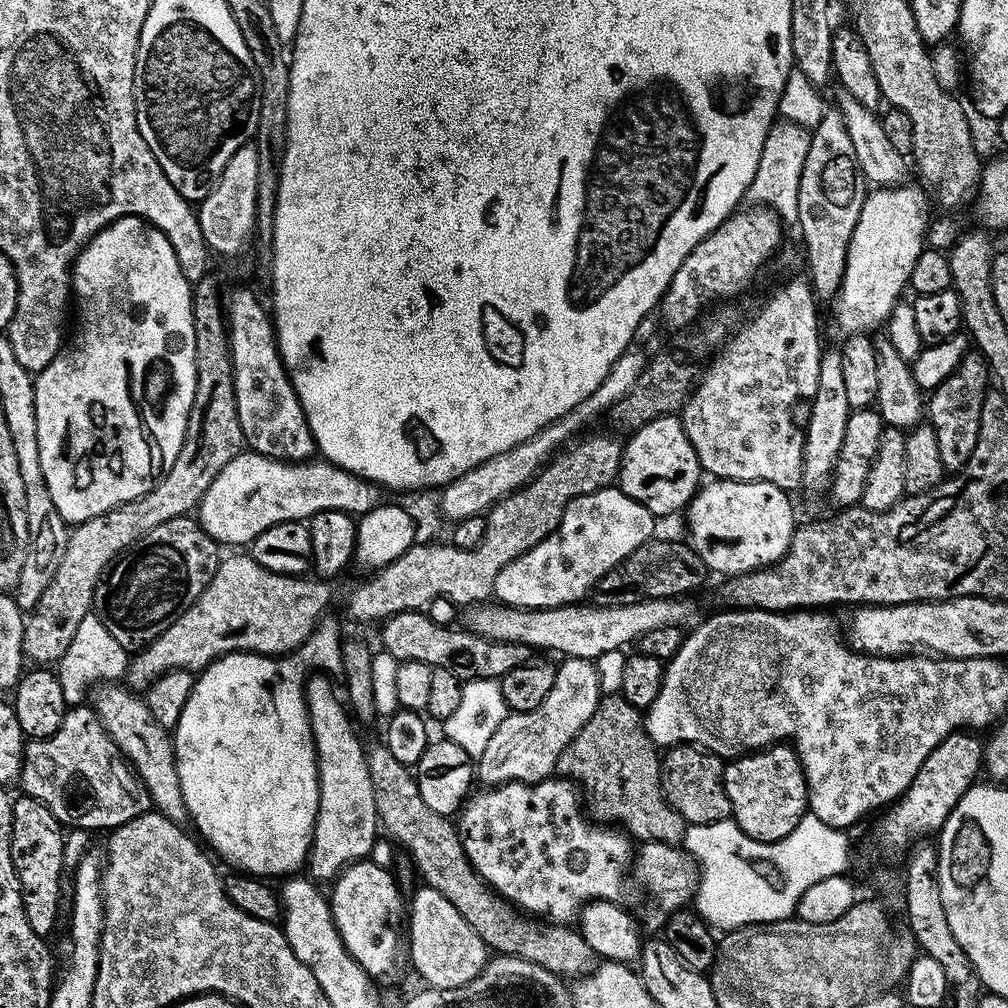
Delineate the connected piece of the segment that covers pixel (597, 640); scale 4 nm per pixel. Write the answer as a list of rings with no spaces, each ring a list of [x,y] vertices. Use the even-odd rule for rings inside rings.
[[[688,598],[643,600],[626,606],[597,608],[588,602],[563,604],[560,608],[510,608],[499,602],[485,602],[473,607],[471,631],[487,640],[501,640],[507,644],[526,644],[529,649],[549,648],[561,652],[561,657],[599,661],[599,656],[616,652],[627,644],[635,645],[640,636],[659,627],[691,629],[702,620],[702,614]]]

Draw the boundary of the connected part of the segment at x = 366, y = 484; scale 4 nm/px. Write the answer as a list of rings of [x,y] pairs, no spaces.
[[[245,450],[239,452],[230,462],[226,462],[226,466],[222,466],[222,470],[218,470],[218,478],[214,478],[214,482],[210,482],[206,494],[200,499],[198,519],[200,527],[221,545],[244,544],[244,546],[248,546],[263,532],[270,530],[270,526],[292,524],[297,522],[296,520],[307,522],[314,514],[318,514],[322,510],[342,510],[355,514],[357,517],[364,516],[381,505],[380,492],[382,493],[381,485],[374,484],[371,480],[361,480],[353,472],[348,472],[336,464],[330,464],[323,458],[289,462]]]

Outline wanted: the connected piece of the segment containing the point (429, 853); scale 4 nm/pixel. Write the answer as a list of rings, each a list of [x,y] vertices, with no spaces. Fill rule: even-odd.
[[[383,743],[376,744],[367,749],[368,765],[370,766],[370,786],[374,786],[374,806],[376,807],[376,819],[379,827],[396,844],[401,844],[406,851],[412,855],[416,868],[425,885],[438,890],[443,898],[451,903],[466,918],[466,922],[477,931],[482,942],[487,945],[493,953],[501,956],[517,956],[523,960],[529,960],[535,964],[541,964],[546,970],[550,970],[561,978],[579,978],[587,976],[594,967],[594,953],[581,936],[579,931],[572,926],[561,926],[551,922],[541,922],[536,918],[529,918],[521,914],[513,905],[509,904],[504,897],[493,892],[484,879],[472,869],[468,855],[464,853],[464,847],[460,841],[460,833],[457,825],[449,817],[442,814],[434,814],[426,802],[422,802],[422,794],[418,794],[418,782],[416,781],[413,769],[407,764],[398,762],[394,754]]]

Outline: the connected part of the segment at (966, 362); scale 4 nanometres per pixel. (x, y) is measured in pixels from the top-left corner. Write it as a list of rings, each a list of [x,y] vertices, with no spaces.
[[[967,353],[953,374],[929,395],[926,412],[928,422],[938,437],[938,452],[945,471],[957,472],[964,468],[974,446],[977,445],[984,396],[990,388],[990,375],[982,356]]]

